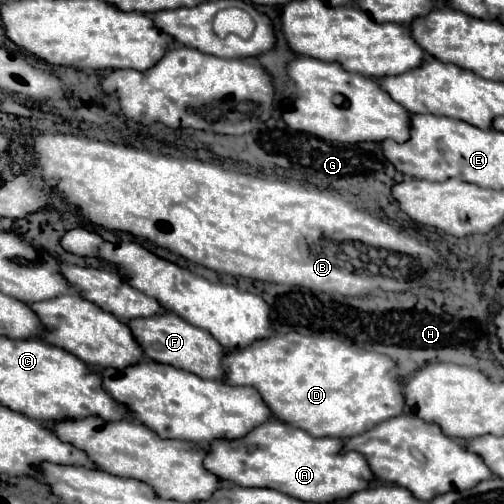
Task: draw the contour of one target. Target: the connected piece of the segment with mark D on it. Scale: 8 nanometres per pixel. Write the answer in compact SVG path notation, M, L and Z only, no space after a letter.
M285 333L285 335L271 335L265 339L257 339L253 345L245 347L245 349L235 349L235 351L227 351L223 357L223 369L225 369L225 381L229 385L247 385L247 387L255 387L259 391L259 395L263 397L263 401L267 403L267 407L271 409L271 415L287 425L295 425L307 433L311 433L313 437L337 437L337 439L349 439L355 437L359 433L369 431L373 425L389 419L389 417L397 417L401 413L405 413L405 403L403 403L403 395L401 395L401 385L397 379L397 371L395 371L395 363L381 355L381 353L373 353L373 351L353 351L349 349L343 341L337 339L319 339L319 337L305 337L299 333Z

